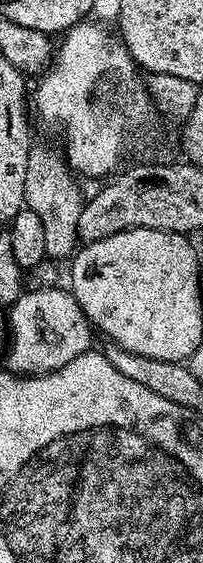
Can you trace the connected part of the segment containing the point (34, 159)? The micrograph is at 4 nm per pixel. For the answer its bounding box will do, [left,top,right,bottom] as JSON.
[24,146,86,260]

